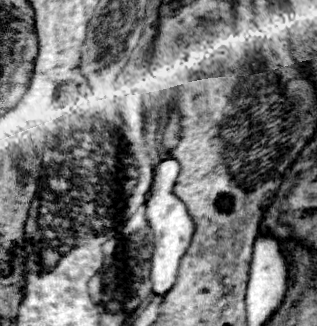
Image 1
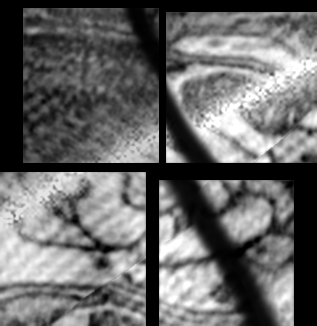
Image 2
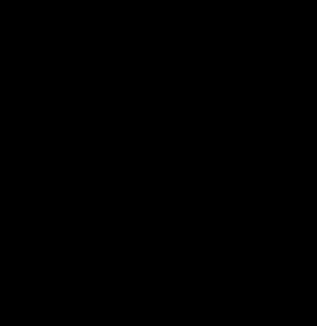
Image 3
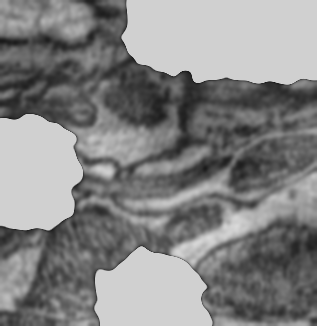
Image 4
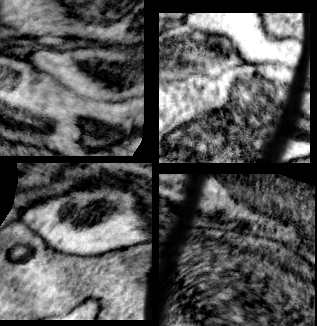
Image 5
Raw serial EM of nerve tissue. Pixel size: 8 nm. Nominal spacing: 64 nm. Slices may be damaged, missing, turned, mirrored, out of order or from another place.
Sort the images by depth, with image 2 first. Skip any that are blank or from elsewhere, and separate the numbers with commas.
2, 5, 1, 4

